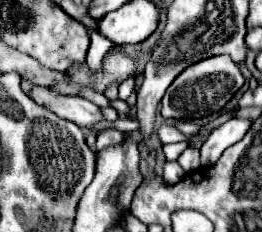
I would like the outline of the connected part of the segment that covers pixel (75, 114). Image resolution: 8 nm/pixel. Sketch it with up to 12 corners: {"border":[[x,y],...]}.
{"border":[[35,86],[31,98],[81,128],[105,120],[101,108],[81,96],[55,96]]}

